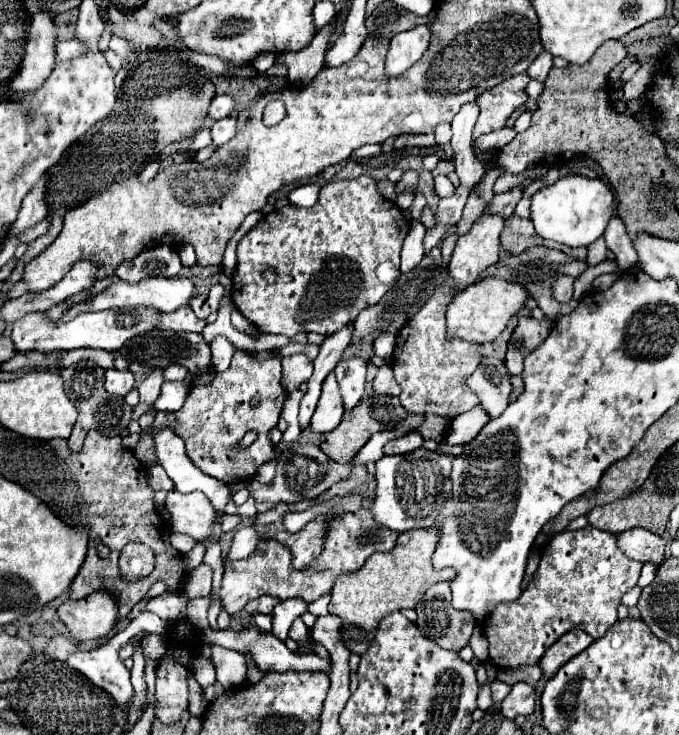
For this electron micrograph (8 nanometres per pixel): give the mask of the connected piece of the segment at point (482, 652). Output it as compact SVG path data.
M478 627L474 629L474 633L472 633L472 637L470 637L470 647L472 647L474 655L476 655L480 661L486 661L486 659L488 659L488 641L486 641L482 629L478 629Z

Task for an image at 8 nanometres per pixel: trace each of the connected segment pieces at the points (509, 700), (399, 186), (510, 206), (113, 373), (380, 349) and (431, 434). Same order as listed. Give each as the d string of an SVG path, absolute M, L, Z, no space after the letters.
M516 683L512 685L512 691L500 705L500 713L506 719L514 719L518 715L530 715L534 711L536 699L534 699L534 689L526 683Z
M408 171L402 175L402 179L398 183L394 183L394 189L396 189L396 193L402 193L406 187L416 187L416 183L418 183L418 173Z
M526 179L526 181L522 181L522 185L524 185L524 187L522 187L522 185L518 185L518 187L514 187L514 189L506 191L506 193L494 195L494 201L486 207L486 211L490 211L490 213L498 213L498 215L502 215L504 219L508 219L508 217L514 213L516 203L522 199L524 189L526 189L530 183L532 183L532 179Z
M108 369L106 371L104 387L112 395L124 397L128 391L134 389L134 383L136 383L136 379L134 379L134 373L130 373L130 371L118 371L118 369Z
M384 333L382 337L378 337L378 341L374 341L374 355L384 359L390 357L394 351L394 341L396 341L396 335L392 333Z
M426 415L426 421L420 425L420 435L424 439L434 439L434 441L444 441L448 427L444 427L444 419L436 415Z

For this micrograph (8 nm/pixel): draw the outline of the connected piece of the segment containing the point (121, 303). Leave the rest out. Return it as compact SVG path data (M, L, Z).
M172 277L172 279L146 279L140 283L124 283L124 281L116 281L112 285L108 285L102 293L94 295L90 301L86 303L78 303L74 305L64 317L62 321L72 319L76 313L84 313L84 311L102 311L102 309L126 309L126 307L156 307L162 313L172 313L176 309L180 309L182 305L190 305L190 301L196 297L196 285L188 279L188 277Z

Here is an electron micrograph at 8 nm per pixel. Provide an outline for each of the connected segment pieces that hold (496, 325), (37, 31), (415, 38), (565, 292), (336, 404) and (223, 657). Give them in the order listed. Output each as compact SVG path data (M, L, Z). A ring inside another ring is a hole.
M484 279L466 287L446 307L448 337L462 337L466 341L474 341L476 345L494 341L508 325L508 319L524 305L526 297L528 291L522 285L508 283L502 279Z
M38 13L30 21L30 33L24 45L22 65L15 78L10 82L14 93L26 93L38 89L50 75L56 55L54 55L56 31L48 13Z
M418 25L410 31L398 33L388 47L386 75L400 77L404 71L408 71L424 55L428 43L430 43L430 31L426 25Z
M556 277L554 285L552 285L552 297L558 303L568 303L572 301L572 293L574 293L574 277Z
M330 373L322 383L322 395L320 395L316 413L312 417L310 429L316 433L328 433L340 425L342 415L344 415L342 393L338 389L338 381L334 373Z
M218 645L211 646L216 679L224 689L238 687L246 679L246 655Z

